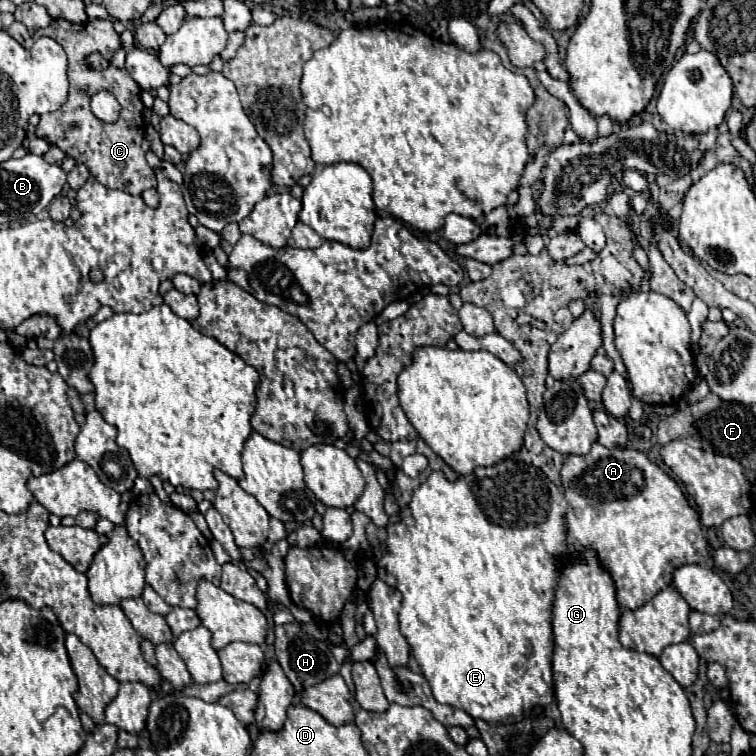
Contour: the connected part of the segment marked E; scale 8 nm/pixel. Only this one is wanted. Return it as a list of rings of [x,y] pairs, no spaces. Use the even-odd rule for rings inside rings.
[[[504,459],[494,467],[478,467],[474,473],[458,477],[456,481],[448,481],[442,471],[430,473],[430,477],[412,493],[410,503],[406,509],[400,511],[398,523],[388,523],[388,539],[386,539],[386,555],[382,557],[384,567],[390,575],[398,581],[398,591],[402,593],[402,607],[400,607],[400,631],[410,643],[412,655],[416,657],[422,675],[430,683],[430,689],[434,693],[434,699],[438,703],[452,705],[456,709],[466,711],[474,719],[484,719],[488,723],[506,723],[506,721],[520,721],[530,711],[540,705],[546,707],[552,701],[552,627],[550,627],[550,615],[552,615],[552,601],[554,601],[554,587],[558,581],[558,571],[561,566],[560,559],[567,554],[564,545],[566,529],[564,525],[564,513],[566,513],[566,499],[558,491],[558,487],[534,465],[528,465],[524,461],[512,461]]]

